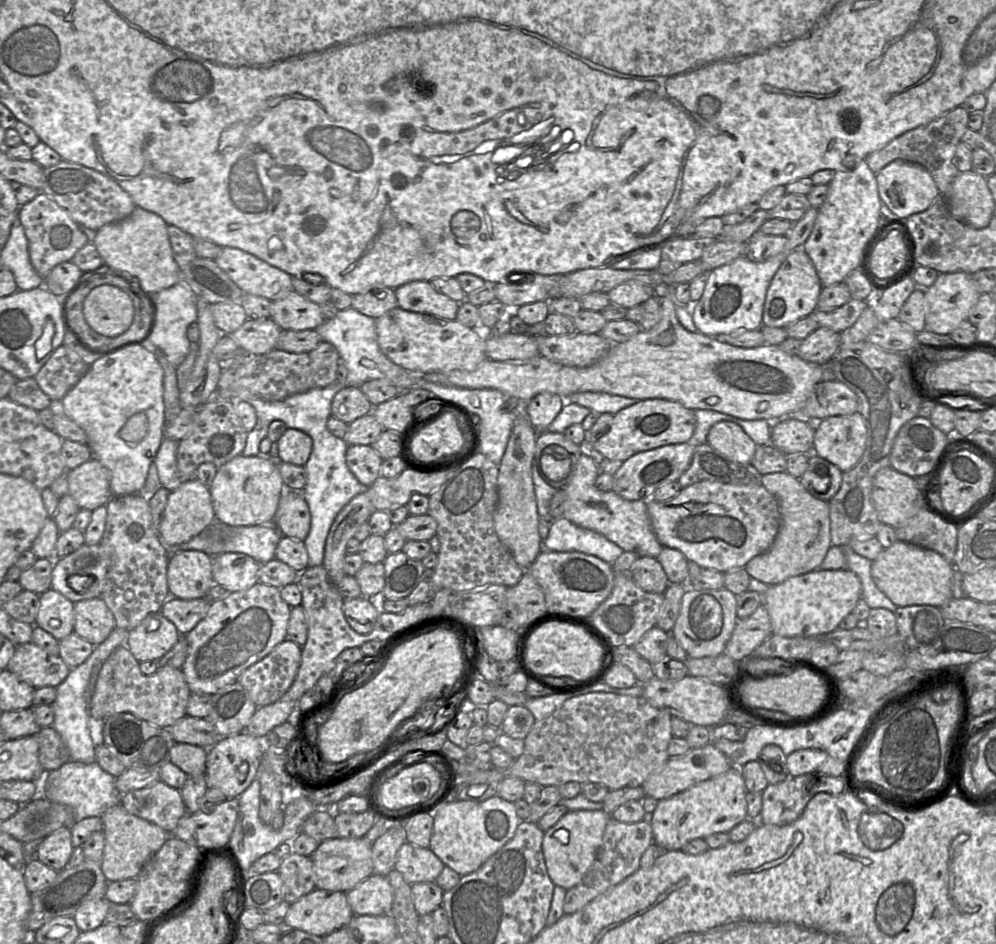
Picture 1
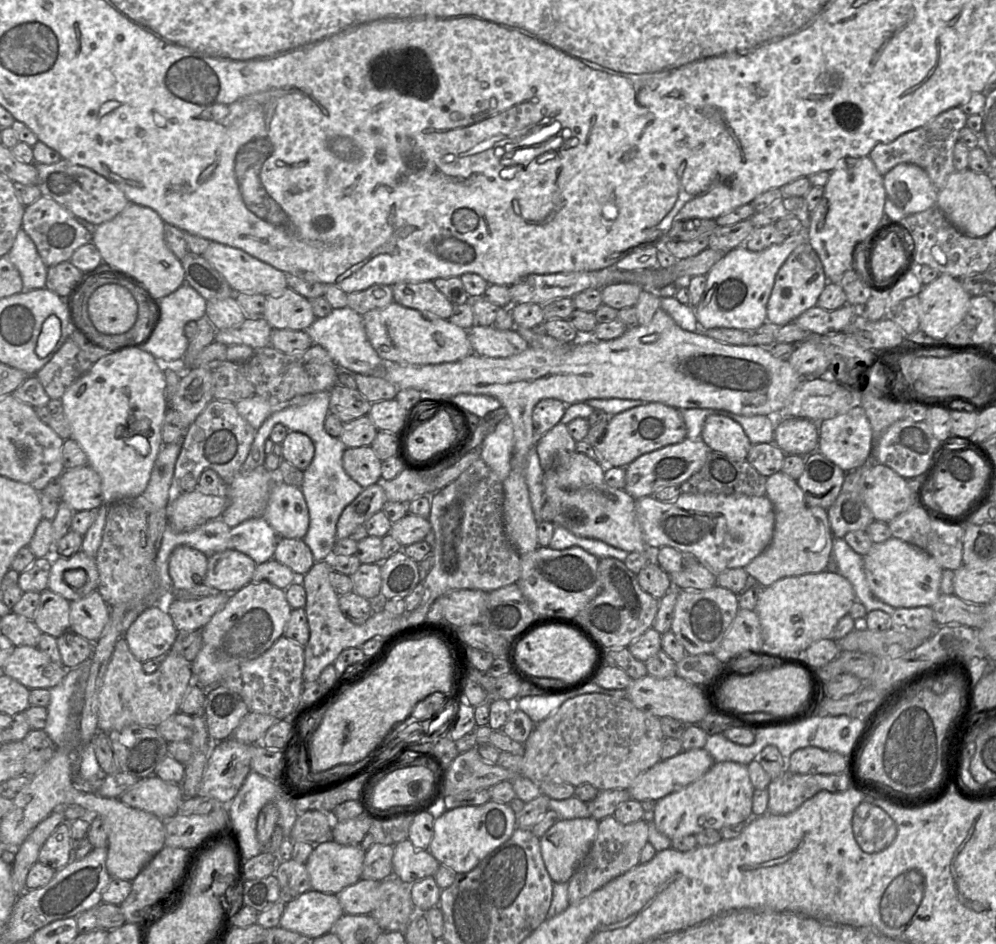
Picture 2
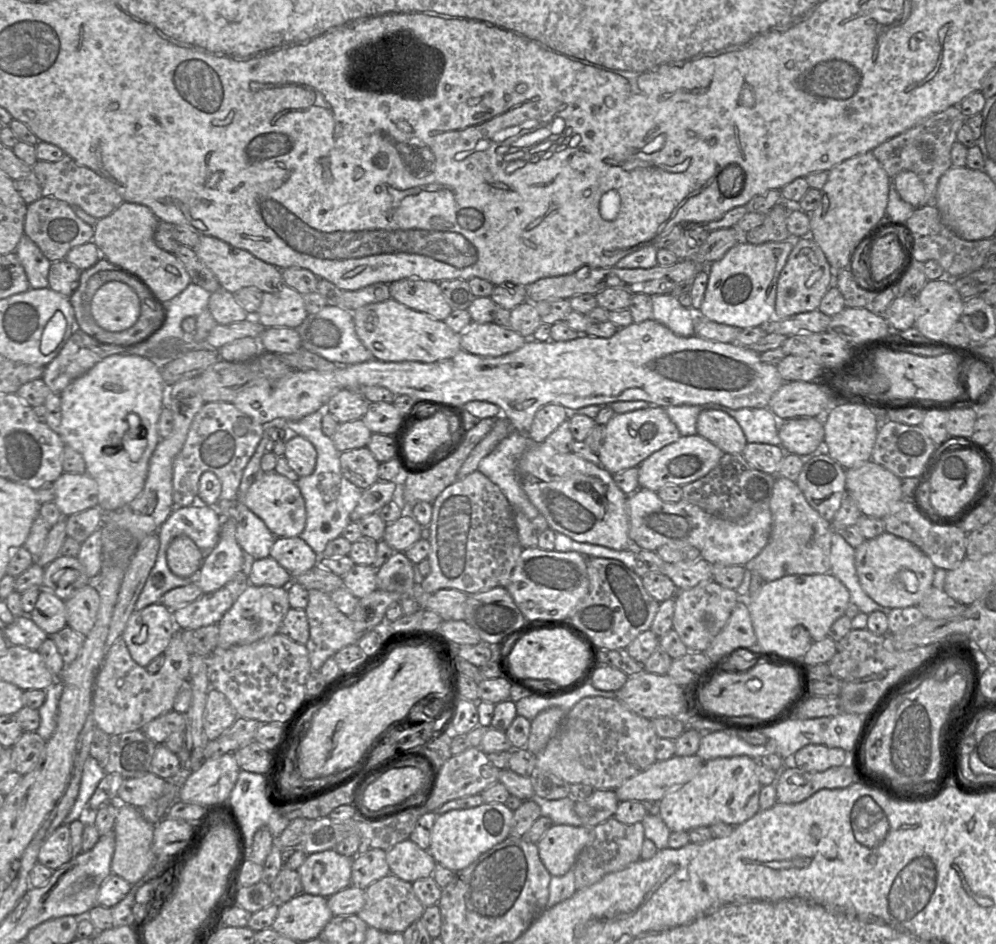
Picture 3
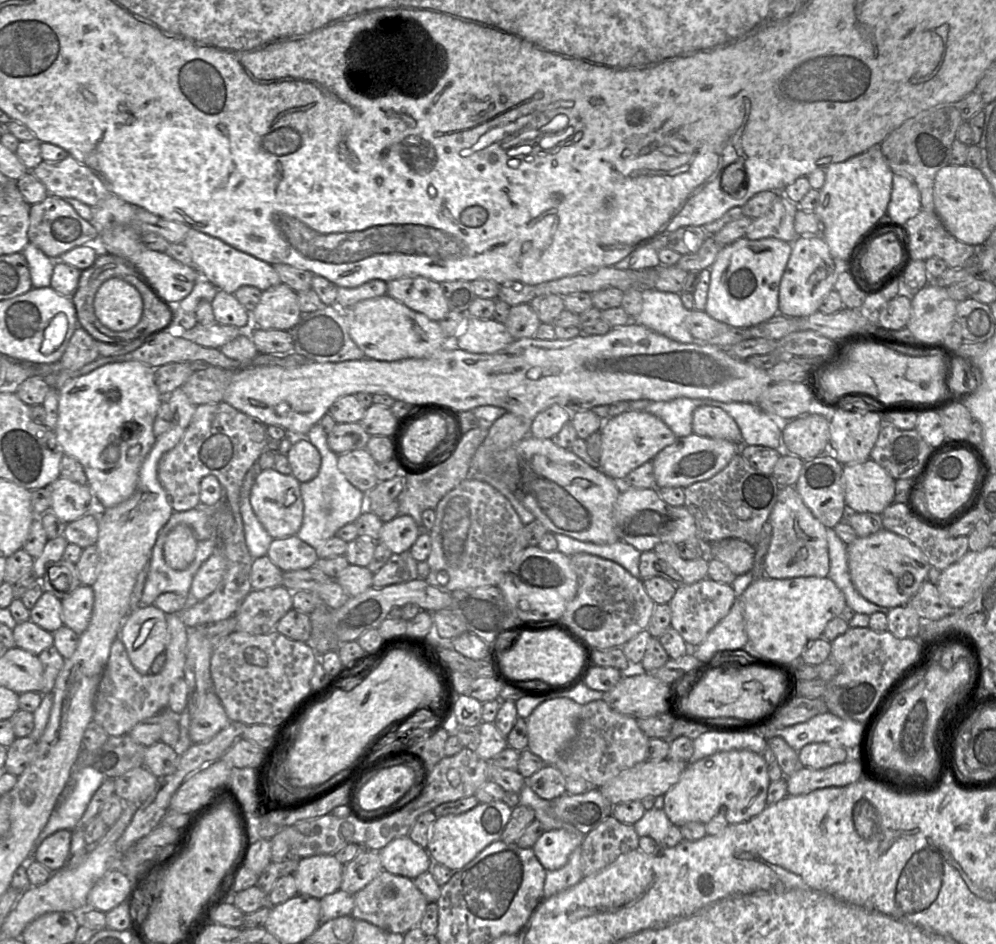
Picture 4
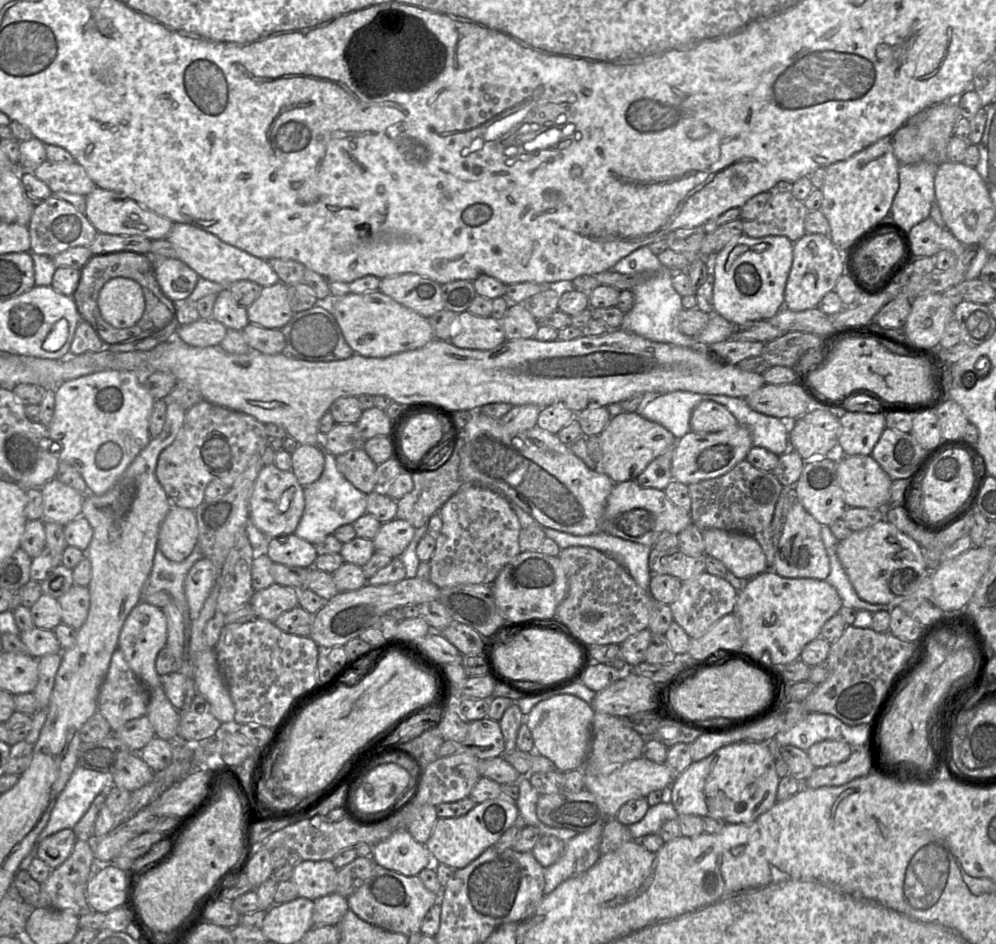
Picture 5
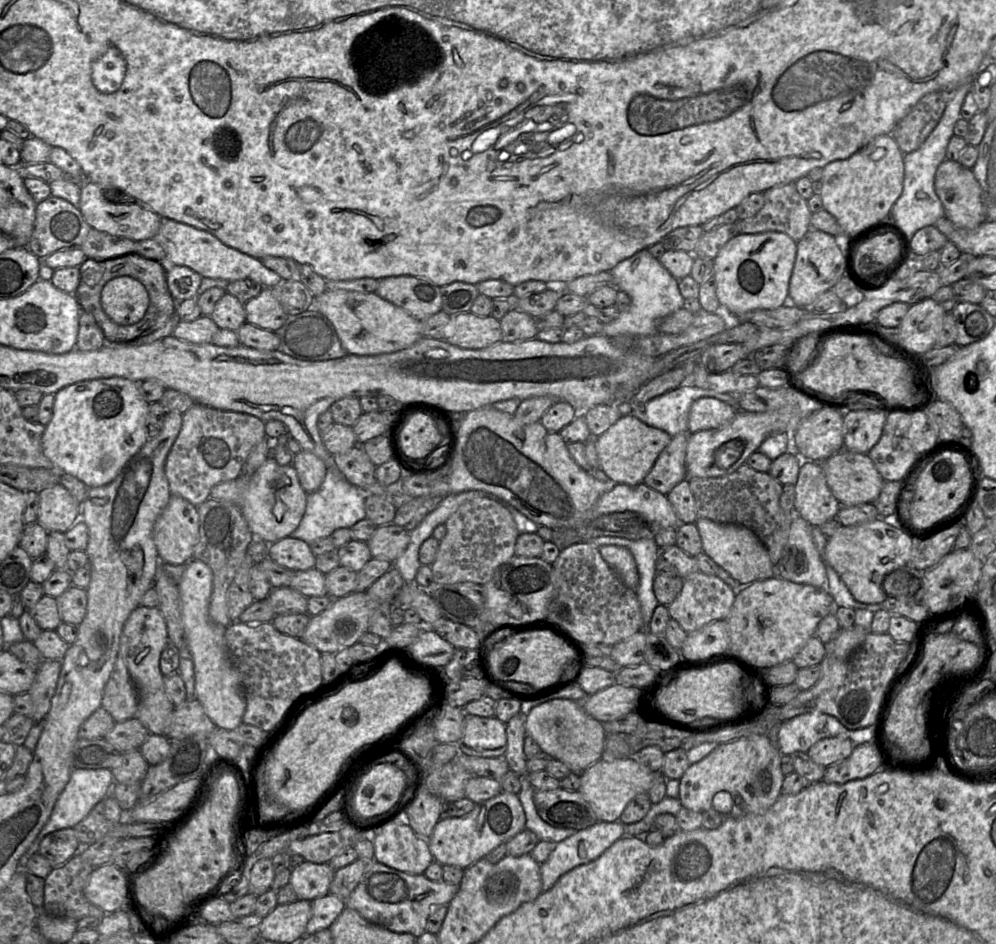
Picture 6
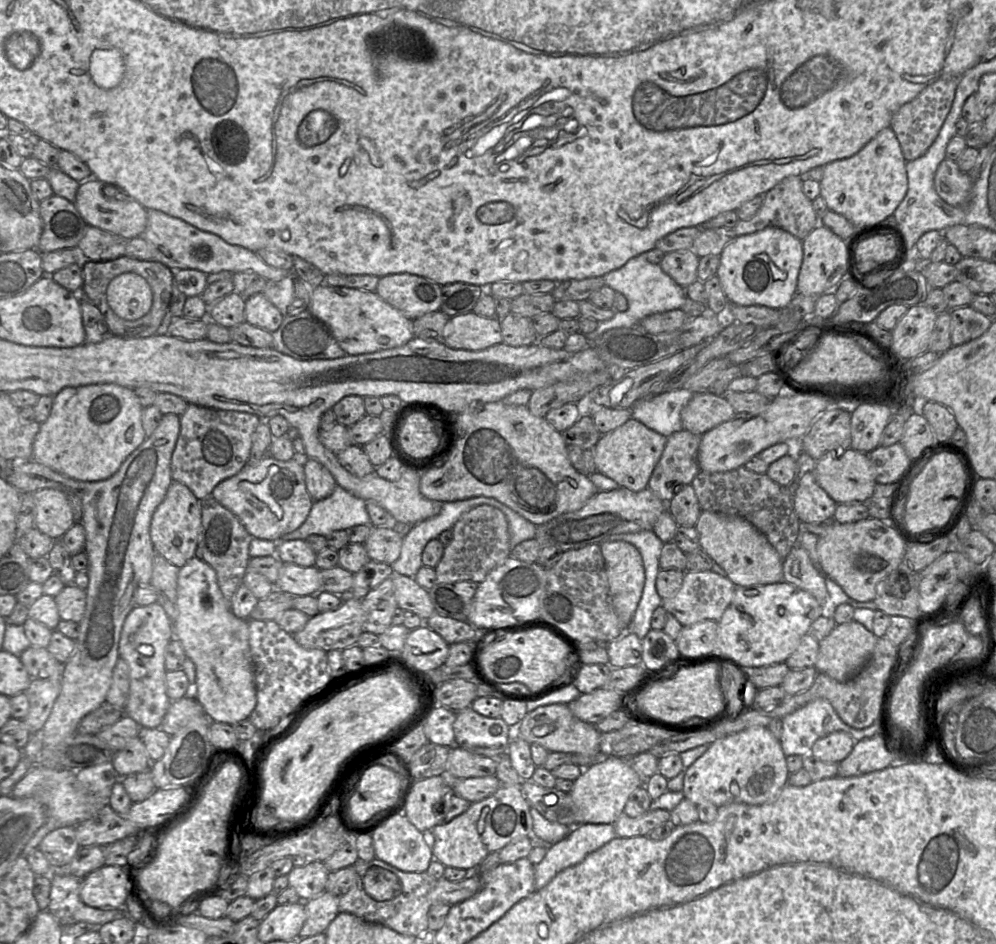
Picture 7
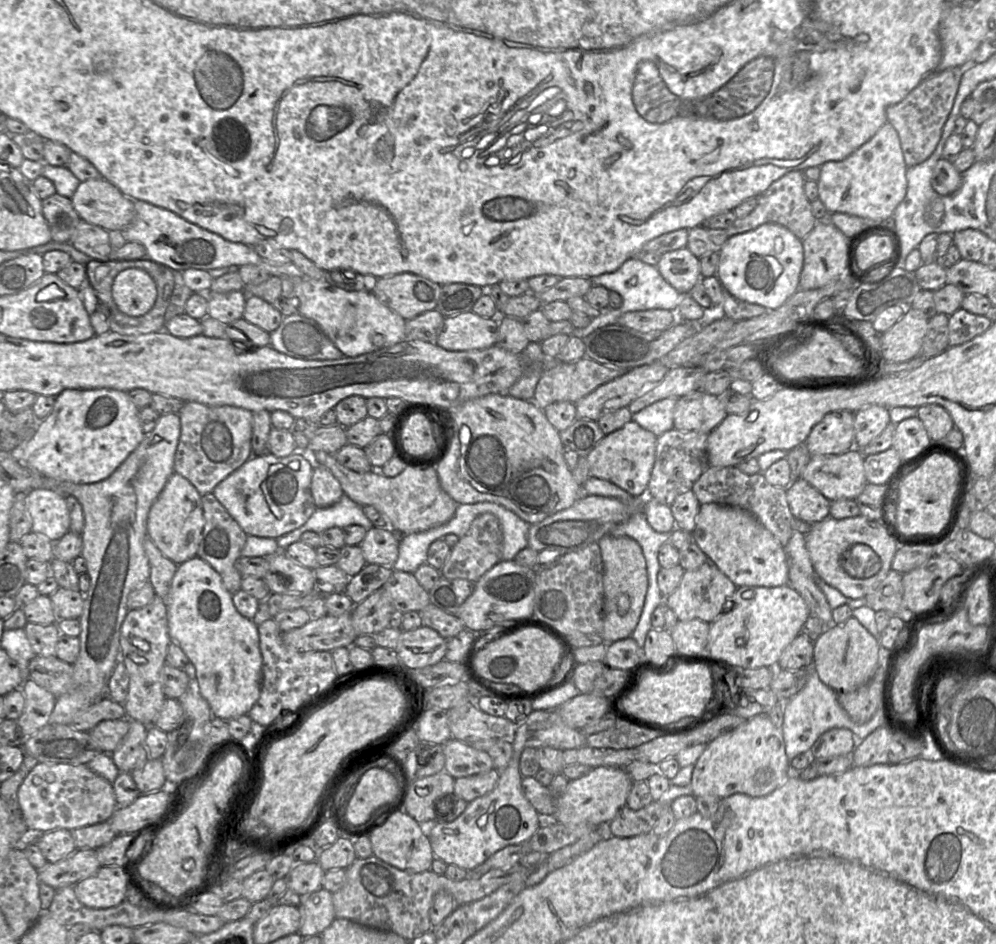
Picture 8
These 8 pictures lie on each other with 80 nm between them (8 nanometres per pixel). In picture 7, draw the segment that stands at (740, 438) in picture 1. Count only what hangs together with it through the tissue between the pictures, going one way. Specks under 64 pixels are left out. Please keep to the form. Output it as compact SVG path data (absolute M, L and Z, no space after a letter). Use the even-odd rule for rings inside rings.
M713 392L695 393L681 411L683 430L701 436L731 420L735 413L734 408L724 396Z

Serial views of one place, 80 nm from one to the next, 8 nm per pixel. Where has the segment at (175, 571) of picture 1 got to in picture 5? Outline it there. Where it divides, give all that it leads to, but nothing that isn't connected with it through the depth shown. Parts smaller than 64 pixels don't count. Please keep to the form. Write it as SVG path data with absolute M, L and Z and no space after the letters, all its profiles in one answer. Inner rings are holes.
M172 506L160 525L157 548L168 560L179 563L196 548L197 539L195 511Z

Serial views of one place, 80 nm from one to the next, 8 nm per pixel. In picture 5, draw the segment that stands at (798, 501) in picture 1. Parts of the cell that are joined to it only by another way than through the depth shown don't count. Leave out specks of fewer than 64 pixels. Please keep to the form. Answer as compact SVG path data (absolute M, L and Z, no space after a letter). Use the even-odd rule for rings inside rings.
M796 501L787 514L770 570L784 578L827 580L830 561L821 536L821 524Z

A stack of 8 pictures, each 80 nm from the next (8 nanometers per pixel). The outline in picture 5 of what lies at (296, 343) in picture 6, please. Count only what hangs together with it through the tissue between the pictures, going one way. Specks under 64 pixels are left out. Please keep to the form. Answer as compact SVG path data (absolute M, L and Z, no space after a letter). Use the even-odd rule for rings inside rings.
M319 302L311 309L295 313L281 331L285 337L284 353L298 360L331 362L344 360L355 354L354 350L346 342L328 303Z

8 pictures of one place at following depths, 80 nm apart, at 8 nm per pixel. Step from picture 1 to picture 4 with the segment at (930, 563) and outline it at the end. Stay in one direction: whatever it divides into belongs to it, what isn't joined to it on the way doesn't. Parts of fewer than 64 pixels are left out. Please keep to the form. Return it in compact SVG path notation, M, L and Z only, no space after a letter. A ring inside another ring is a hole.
M884 528L867 537L858 537L847 545L847 557L850 578L857 591L871 603L888 609L908 605L921 585L928 580L928 573L932 567L920 548L907 538Z

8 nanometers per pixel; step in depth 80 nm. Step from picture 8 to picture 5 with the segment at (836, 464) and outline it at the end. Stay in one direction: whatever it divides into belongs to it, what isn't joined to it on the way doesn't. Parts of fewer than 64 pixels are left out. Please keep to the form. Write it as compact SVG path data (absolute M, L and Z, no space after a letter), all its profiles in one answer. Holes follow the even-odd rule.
M837 449L837 474L848 508L886 507L892 479L871 455L846 456Z

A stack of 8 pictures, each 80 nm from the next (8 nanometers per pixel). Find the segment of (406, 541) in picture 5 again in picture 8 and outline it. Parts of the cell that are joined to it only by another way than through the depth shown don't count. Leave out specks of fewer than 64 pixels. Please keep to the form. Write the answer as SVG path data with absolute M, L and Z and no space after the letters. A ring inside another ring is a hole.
M373 527L359 546L367 564L393 567L398 558L399 544L391 530Z

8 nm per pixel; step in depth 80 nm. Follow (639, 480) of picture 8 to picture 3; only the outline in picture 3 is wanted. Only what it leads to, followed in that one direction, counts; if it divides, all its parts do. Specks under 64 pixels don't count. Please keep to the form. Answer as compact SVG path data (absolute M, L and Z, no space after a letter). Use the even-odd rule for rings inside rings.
M651 406L645 409L615 414L605 424L604 443L602 443L599 450L600 464L611 474L637 467L651 454L676 442L680 437L681 434L677 426L669 418L663 407Z

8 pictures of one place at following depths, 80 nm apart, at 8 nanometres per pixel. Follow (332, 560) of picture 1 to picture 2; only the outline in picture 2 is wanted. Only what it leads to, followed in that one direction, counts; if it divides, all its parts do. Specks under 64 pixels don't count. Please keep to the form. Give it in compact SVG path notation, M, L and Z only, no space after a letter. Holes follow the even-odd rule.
M380 483L364 488L343 510L336 526L336 541L348 538L356 527L383 509L387 498Z

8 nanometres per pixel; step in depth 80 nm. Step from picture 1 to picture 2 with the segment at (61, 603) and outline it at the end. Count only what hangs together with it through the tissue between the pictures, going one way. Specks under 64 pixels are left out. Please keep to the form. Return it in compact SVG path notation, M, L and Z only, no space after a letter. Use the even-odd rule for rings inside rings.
M48 588L43 590L33 622L42 633L61 636L70 629L70 601Z

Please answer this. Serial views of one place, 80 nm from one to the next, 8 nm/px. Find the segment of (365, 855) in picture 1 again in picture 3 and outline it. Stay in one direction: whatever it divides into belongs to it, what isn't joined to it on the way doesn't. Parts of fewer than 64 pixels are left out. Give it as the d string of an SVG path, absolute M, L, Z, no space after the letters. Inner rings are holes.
M334 849L307 855L297 870L303 892L328 898L350 886L353 858Z

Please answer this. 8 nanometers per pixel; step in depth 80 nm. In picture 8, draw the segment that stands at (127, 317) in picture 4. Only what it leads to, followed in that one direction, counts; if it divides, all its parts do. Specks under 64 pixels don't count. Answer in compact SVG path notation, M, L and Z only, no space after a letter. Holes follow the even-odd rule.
M128 268L119 272L114 278L112 297L120 312L130 317L139 317L154 306L157 288L146 271Z

